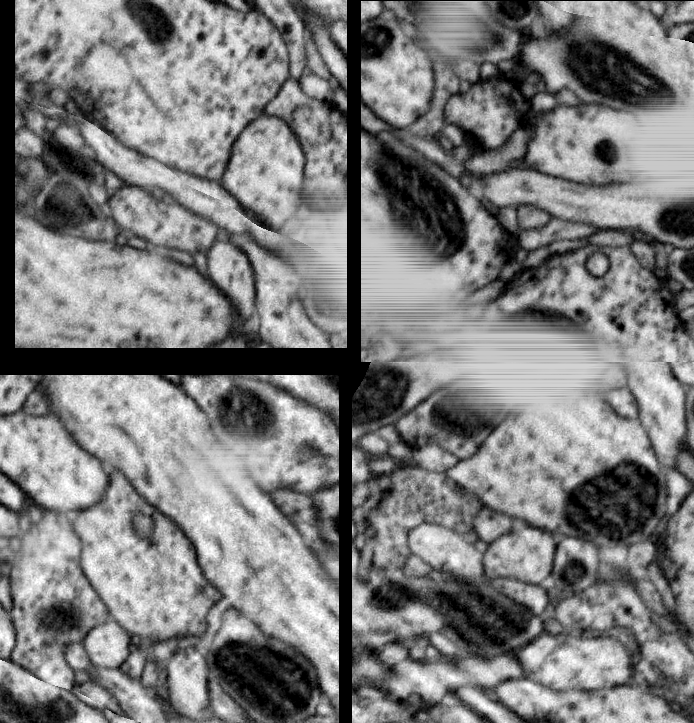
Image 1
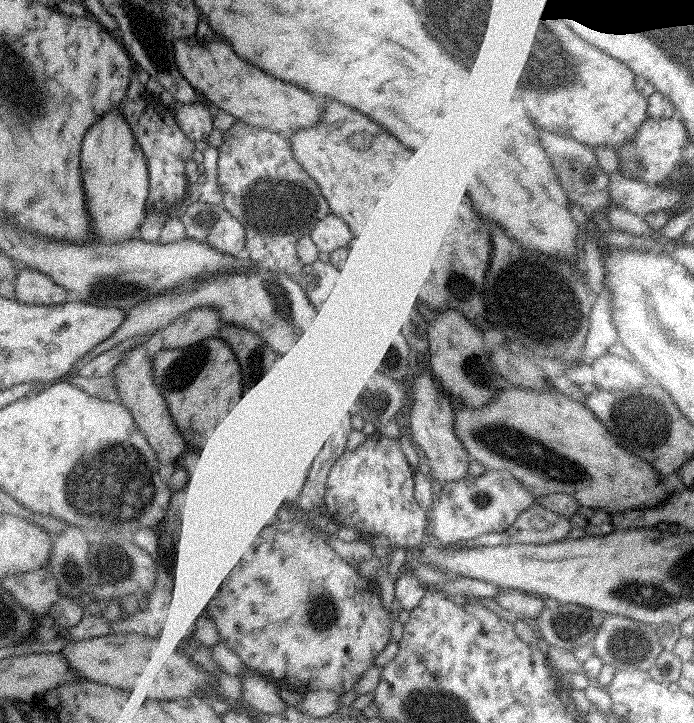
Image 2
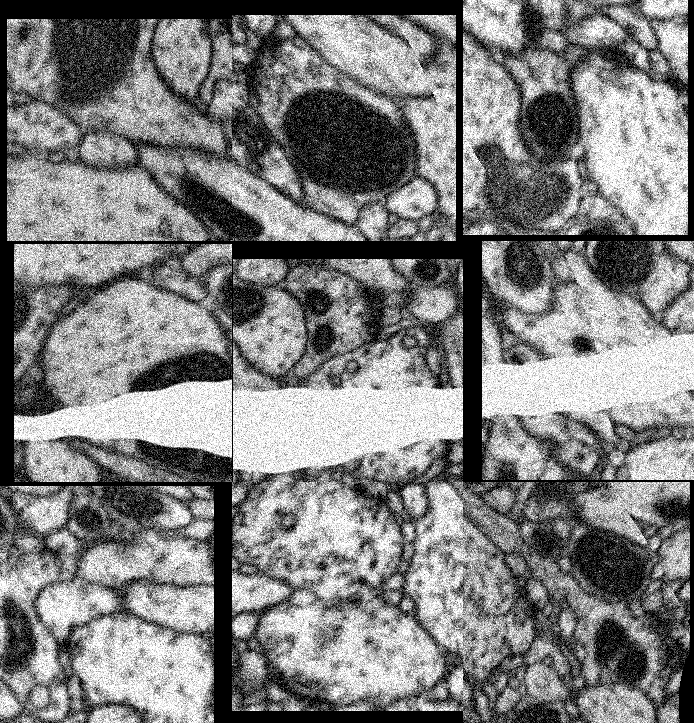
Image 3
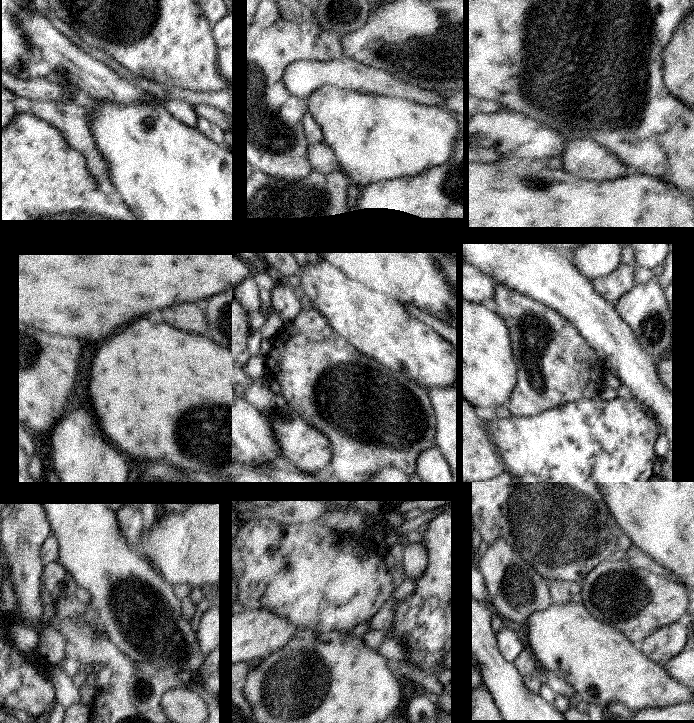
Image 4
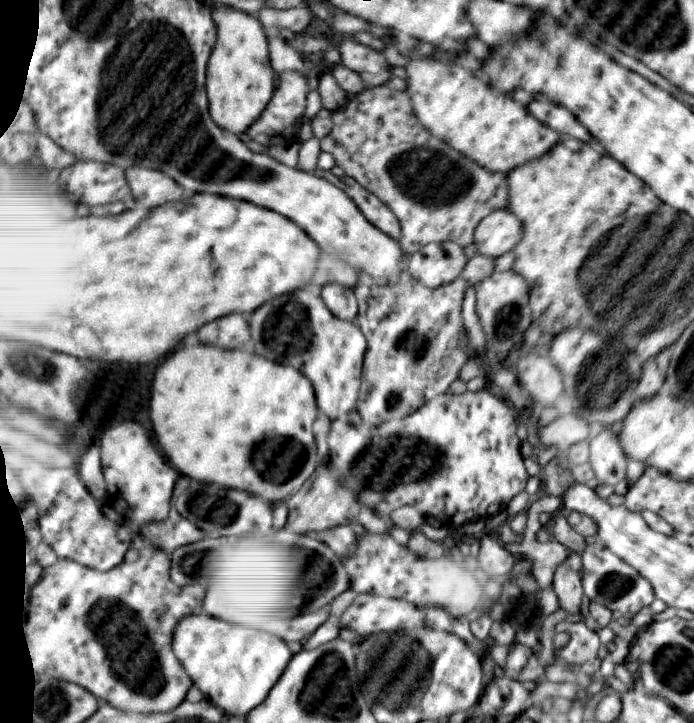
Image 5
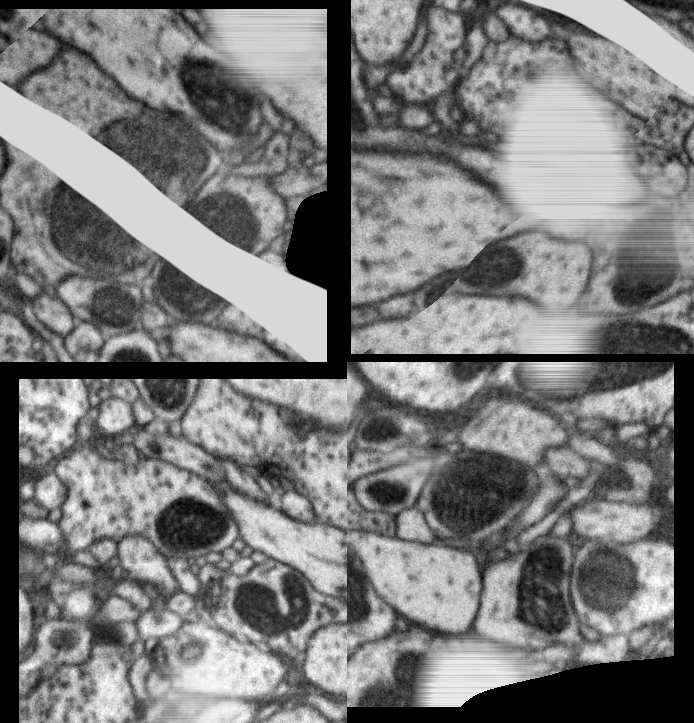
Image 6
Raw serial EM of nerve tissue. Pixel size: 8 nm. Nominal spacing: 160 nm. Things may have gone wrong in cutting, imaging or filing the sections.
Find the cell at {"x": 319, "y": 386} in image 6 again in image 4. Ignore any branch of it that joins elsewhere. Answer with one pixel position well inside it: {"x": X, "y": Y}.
{"x": 599, "y": 663}

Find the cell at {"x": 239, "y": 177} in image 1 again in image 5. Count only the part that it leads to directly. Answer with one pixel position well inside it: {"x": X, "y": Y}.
{"x": 241, "y": 82}

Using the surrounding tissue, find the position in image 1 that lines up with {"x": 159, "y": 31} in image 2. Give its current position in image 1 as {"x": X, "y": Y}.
{"x": 335, "y": 28}

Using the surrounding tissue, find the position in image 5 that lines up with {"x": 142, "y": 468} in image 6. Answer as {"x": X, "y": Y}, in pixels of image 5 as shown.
{"x": 570, "y": 540}

